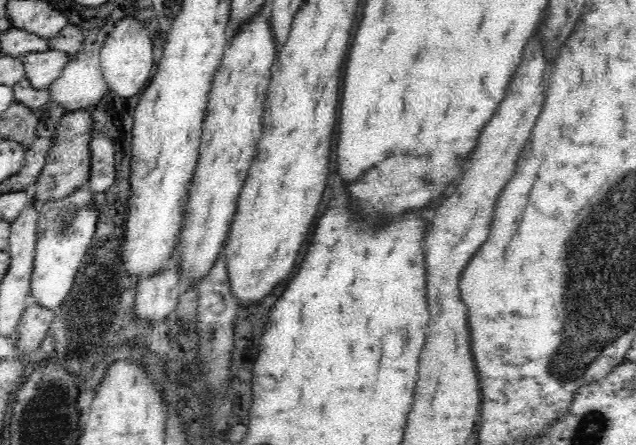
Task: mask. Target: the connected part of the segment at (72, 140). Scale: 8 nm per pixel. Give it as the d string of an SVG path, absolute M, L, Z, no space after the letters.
M78 109L65 112L55 124L54 136L46 164L40 178L36 182L37 192L34 195L38 201L38 212L46 199L60 198L74 192L78 186L88 184L92 166L92 136L94 132L94 114L88 109Z

